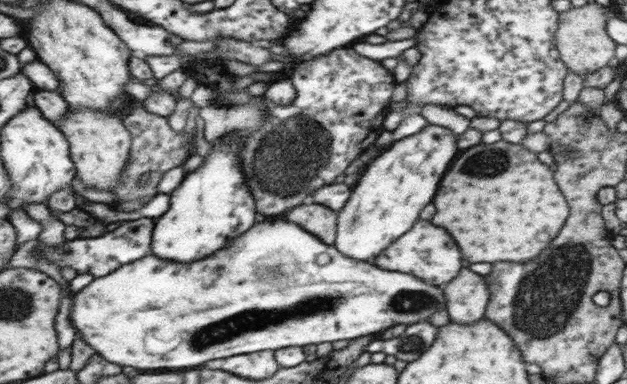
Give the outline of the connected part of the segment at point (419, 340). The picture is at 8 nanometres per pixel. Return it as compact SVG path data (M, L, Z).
M418 322L408 326L398 338L392 340L372 340L368 344L364 352L384 352L388 356L394 356L398 360L404 362L412 362L416 360L422 352L426 352L430 348L430 344L434 342L436 336L436 328L428 322Z

